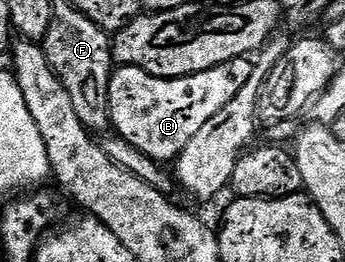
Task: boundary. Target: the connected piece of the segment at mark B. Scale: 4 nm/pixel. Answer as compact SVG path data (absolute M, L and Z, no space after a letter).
M239 57L189 77L155 77L138 67L119 66L112 74L108 92L111 128L142 155L161 163L175 162L194 134L246 87L252 66L248 57Z

